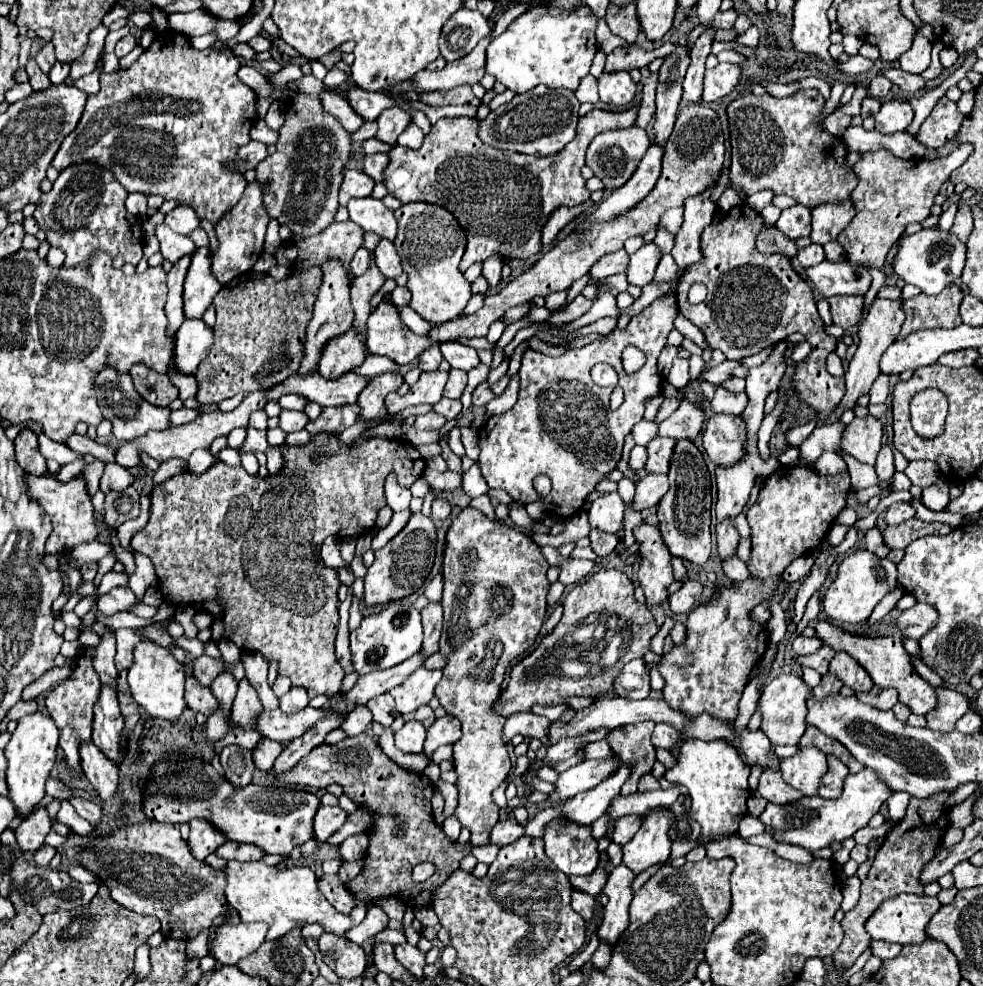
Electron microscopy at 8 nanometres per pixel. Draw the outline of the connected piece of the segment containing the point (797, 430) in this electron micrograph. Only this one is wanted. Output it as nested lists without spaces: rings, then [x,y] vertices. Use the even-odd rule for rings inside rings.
[[[818,415],[805,425],[794,427],[786,432],[786,440],[791,446],[799,446],[818,425]]]

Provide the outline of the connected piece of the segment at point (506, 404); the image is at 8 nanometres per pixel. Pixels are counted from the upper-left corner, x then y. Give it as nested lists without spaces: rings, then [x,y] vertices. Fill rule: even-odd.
[[[514,374],[508,388],[504,390],[504,394],[496,396],[488,406],[486,406],[486,416],[494,416],[494,414],[502,414],[502,412],[508,412],[514,404],[516,404],[516,398],[518,398],[518,382],[520,382],[520,376]]]

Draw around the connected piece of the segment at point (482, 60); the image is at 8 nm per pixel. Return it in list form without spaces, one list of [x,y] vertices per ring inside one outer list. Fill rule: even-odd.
[[[490,34],[486,38],[482,38],[468,56],[446,64],[444,70],[440,70],[440,72],[422,70],[420,74],[416,74],[416,82],[412,82],[412,86],[422,88],[424,92],[432,92],[432,90],[452,90],[462,84],[480,82],[484,76],[488,44],[490,44]]]

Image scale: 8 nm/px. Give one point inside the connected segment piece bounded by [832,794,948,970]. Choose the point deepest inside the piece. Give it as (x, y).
(909, 846)

